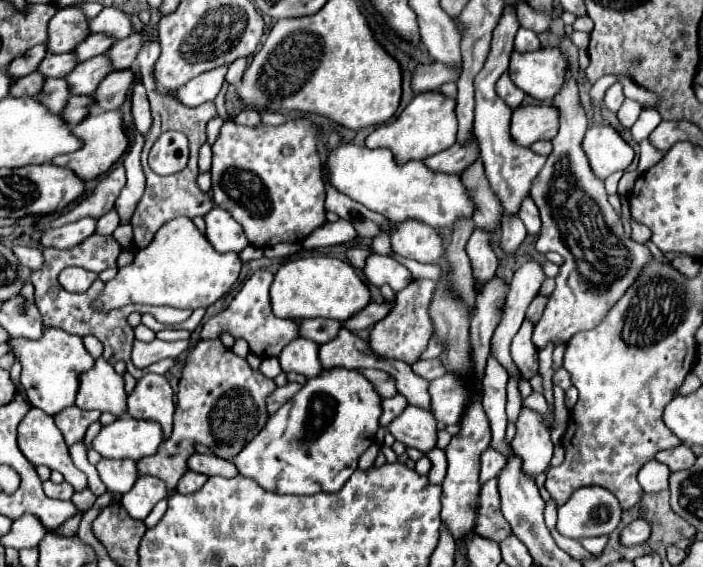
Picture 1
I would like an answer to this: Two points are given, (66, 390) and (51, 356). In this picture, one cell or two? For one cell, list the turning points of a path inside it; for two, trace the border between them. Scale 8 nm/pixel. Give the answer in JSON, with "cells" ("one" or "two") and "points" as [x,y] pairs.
{"cells":"one","points":[[48,374]]}

